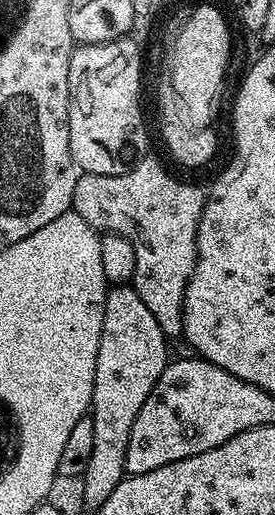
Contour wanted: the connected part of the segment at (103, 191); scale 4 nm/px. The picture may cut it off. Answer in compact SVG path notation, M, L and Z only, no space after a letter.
M139 159L124 174L109 176L108 174L79 175L74 191L72 210L88 222L88 226L98 229L102 234L123 236L132 242L132 250L136 250L136 274L132 287L148 311L160 322L160 330L168 338L182 336L182 299L194 269L194 260L198 257L198 223L202 217L202 207L206 204L207 193L202 192L194 184L185 184L177 180L170 172L165 172L154 160Z

